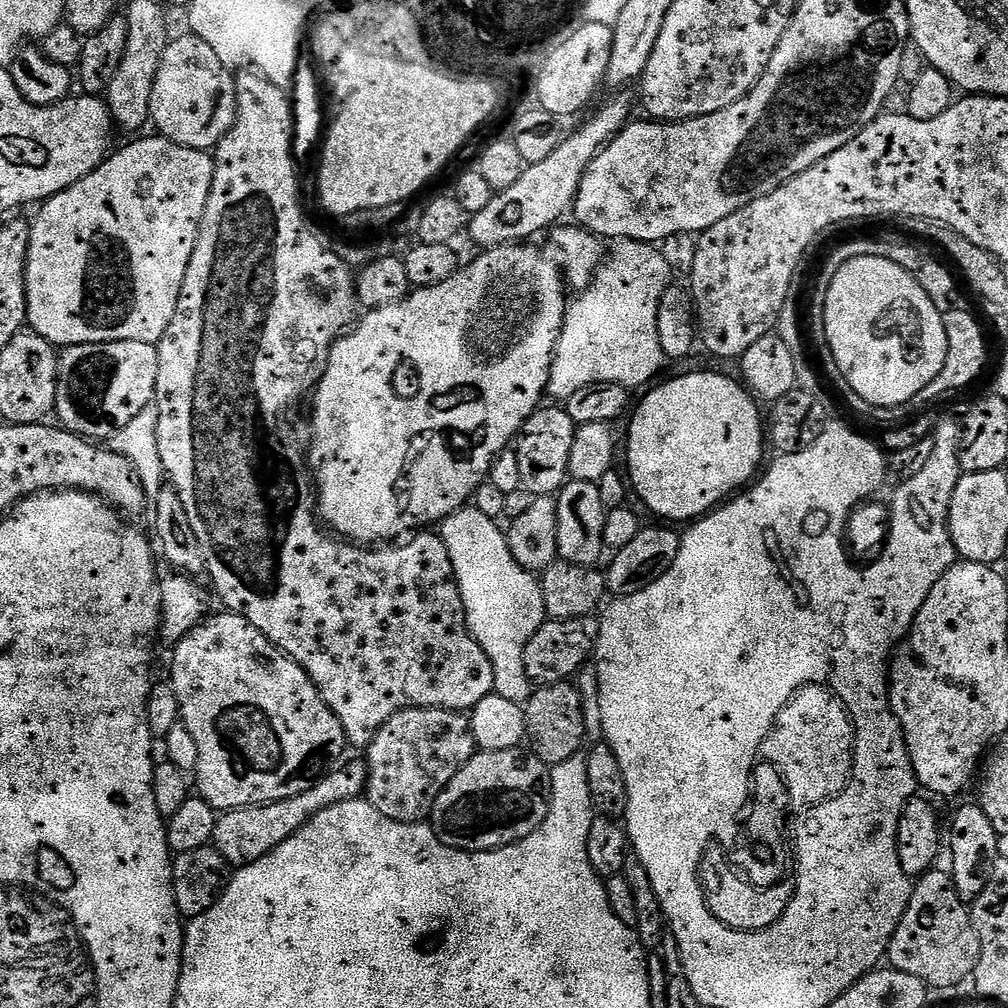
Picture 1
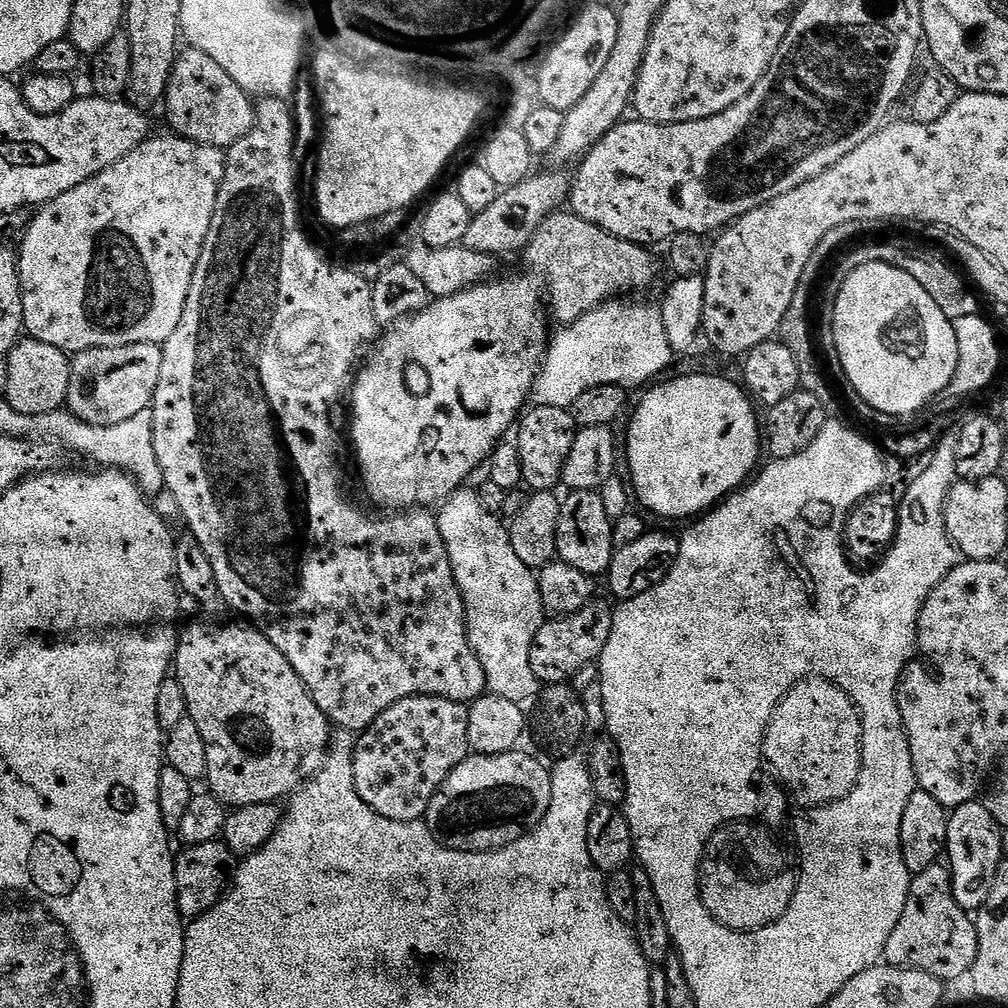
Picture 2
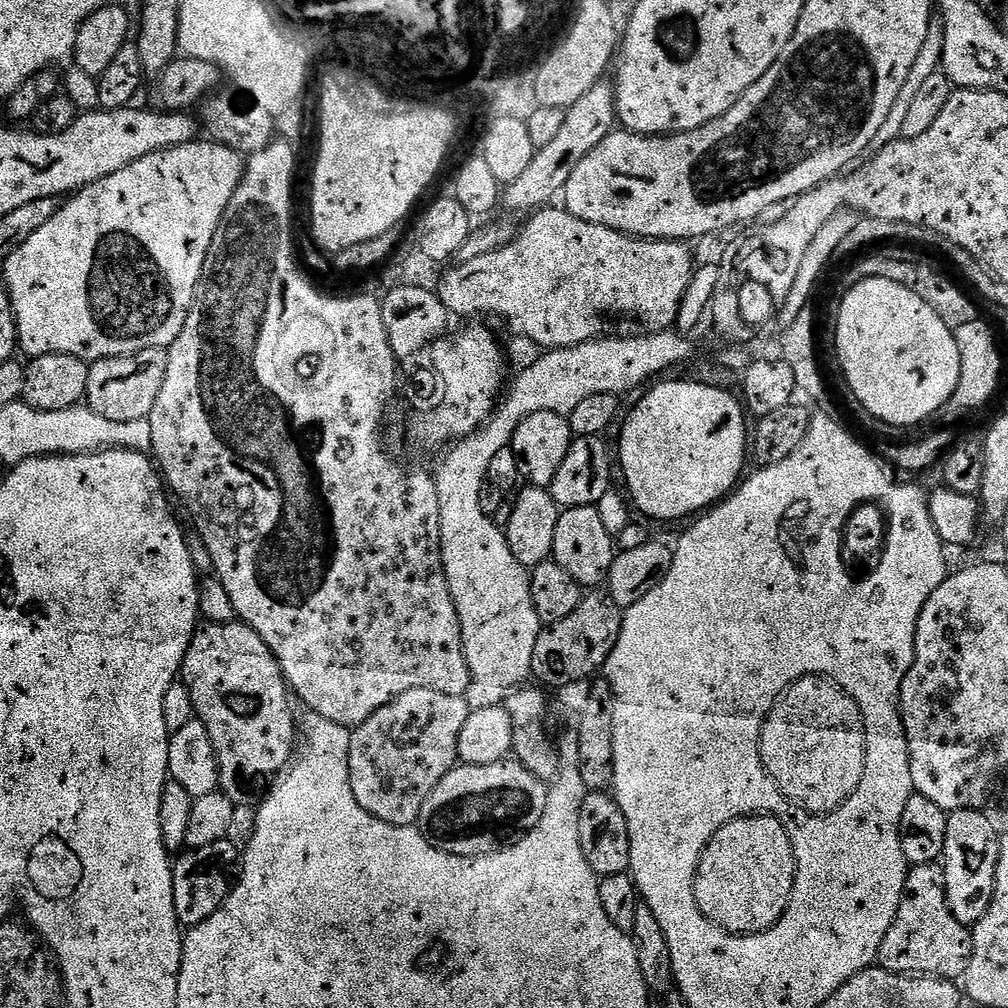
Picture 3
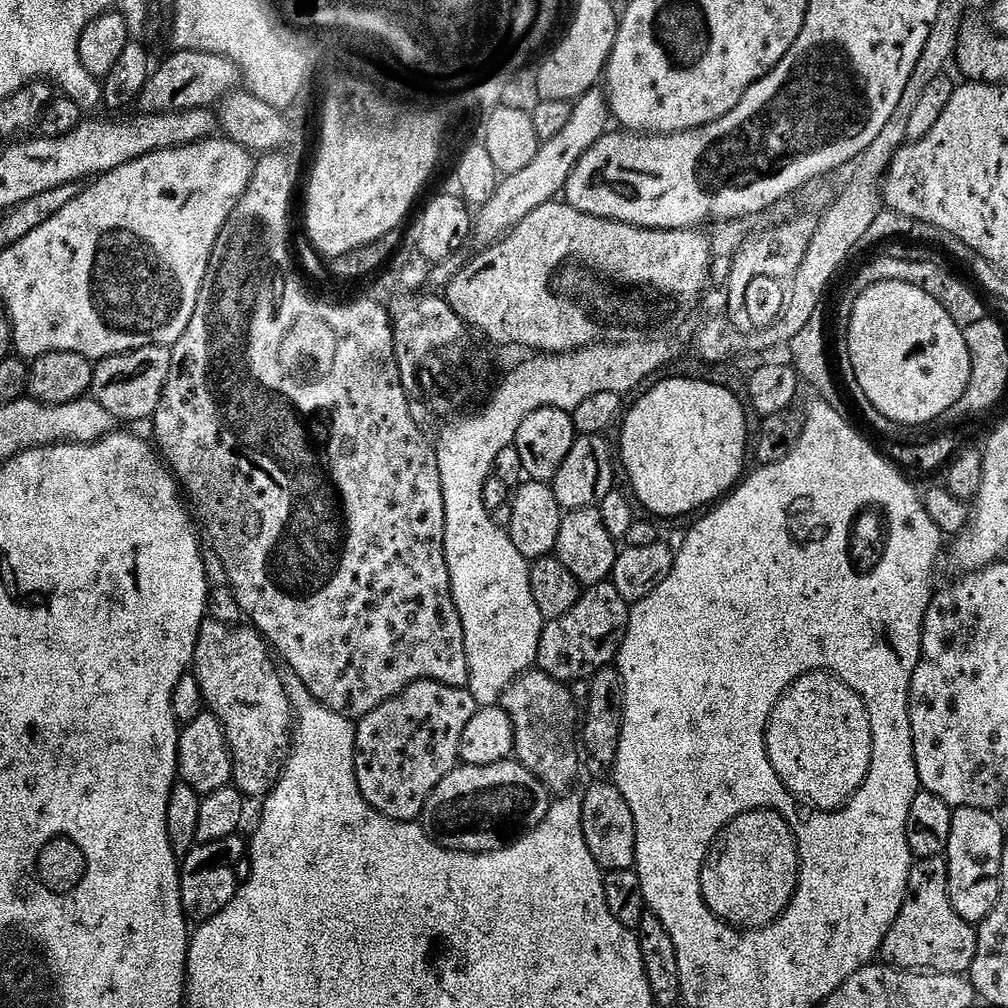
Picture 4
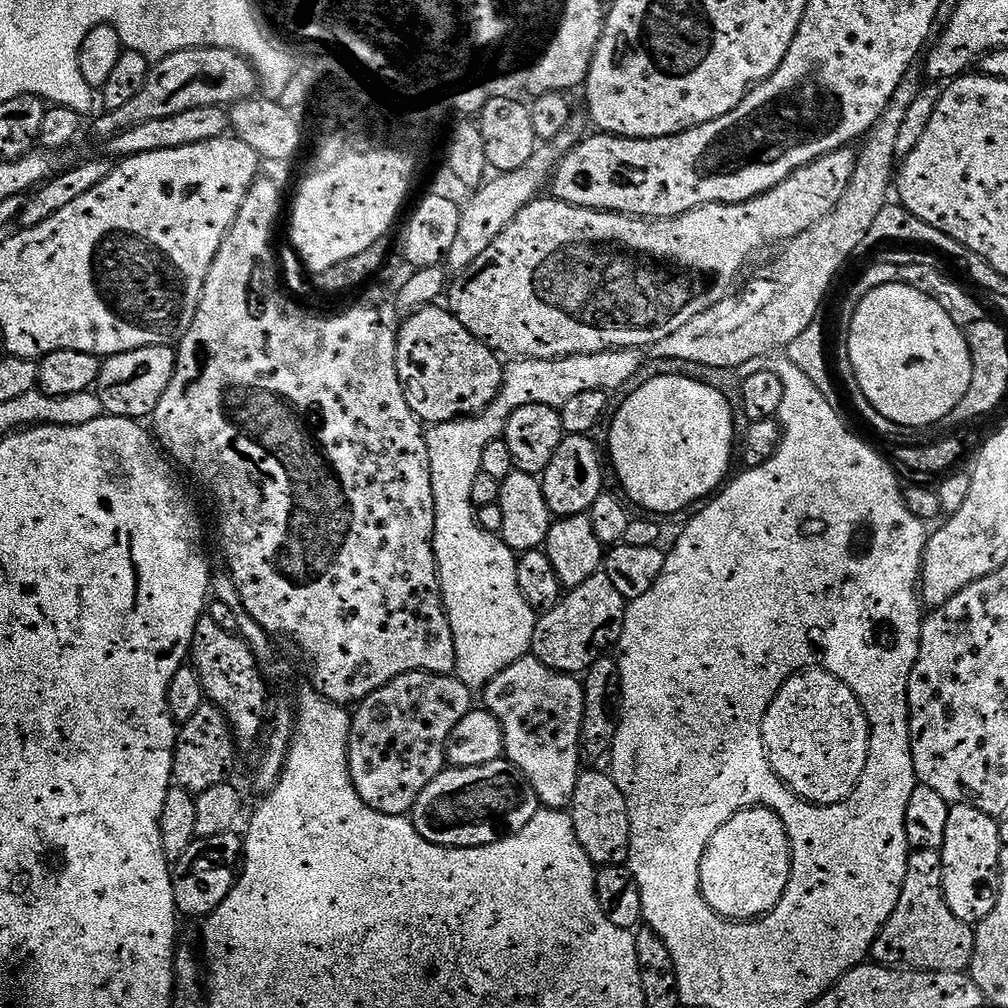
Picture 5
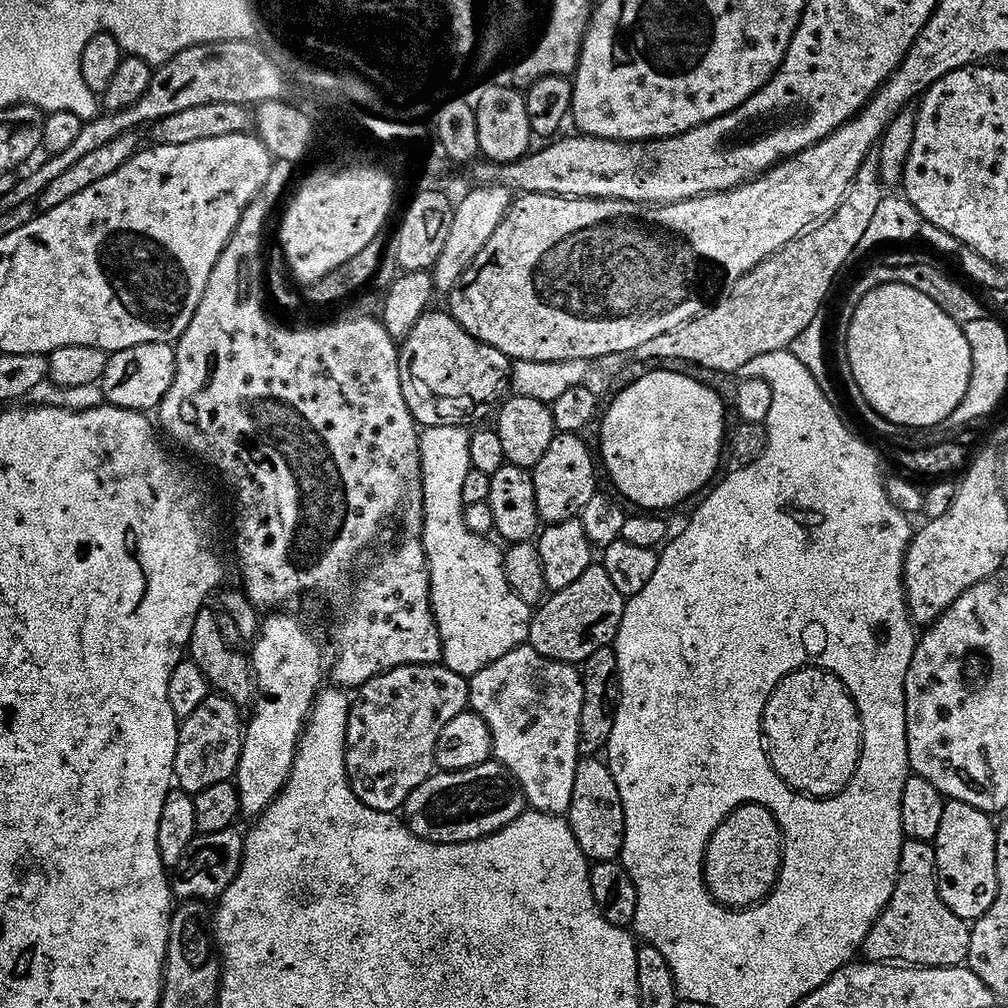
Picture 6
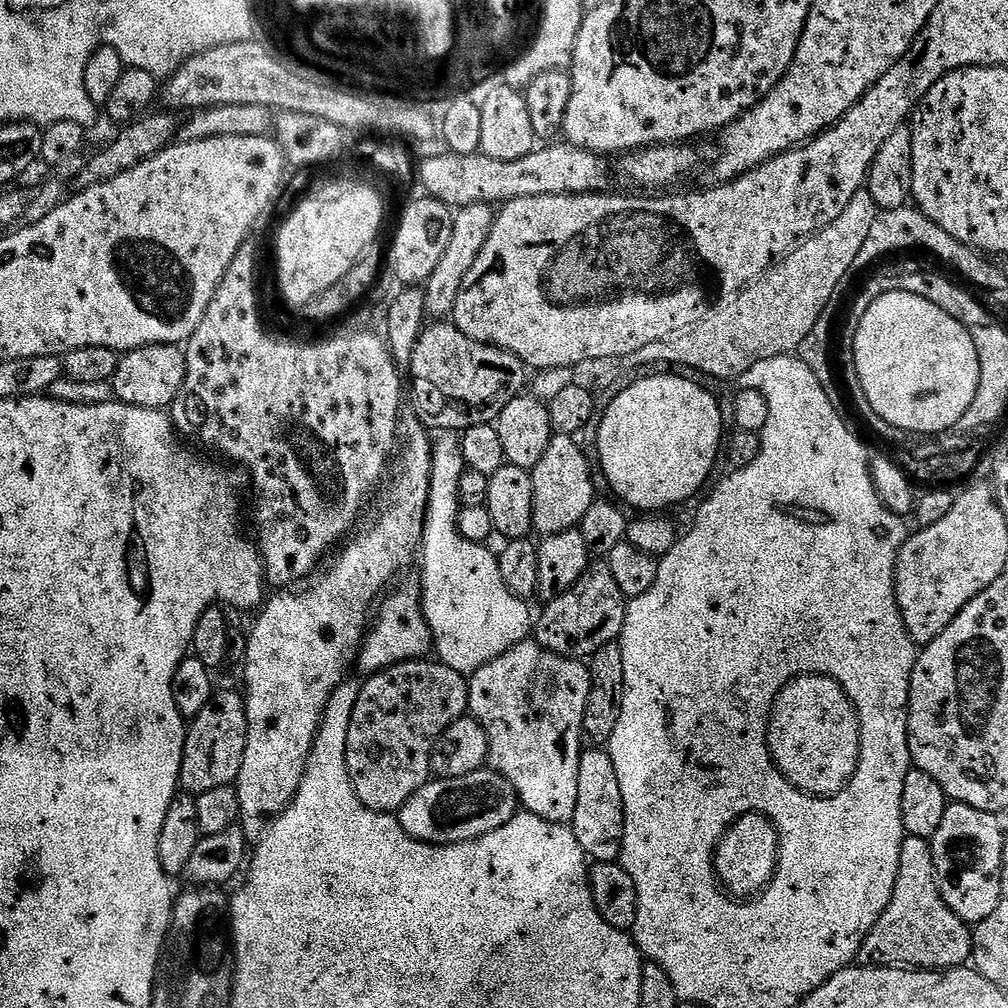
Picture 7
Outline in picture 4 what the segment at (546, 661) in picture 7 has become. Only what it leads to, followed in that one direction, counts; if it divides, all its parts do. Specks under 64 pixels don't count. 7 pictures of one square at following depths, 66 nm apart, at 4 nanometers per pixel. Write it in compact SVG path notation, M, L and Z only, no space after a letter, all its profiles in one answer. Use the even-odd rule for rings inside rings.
M529 670L519 676L498 701L498 707L512 723L515 759L549 790L564 787L578 772L578 760L574 755L578 712L572 709L572 696L564 688L567 687L561 681L550 678L545 672Z

